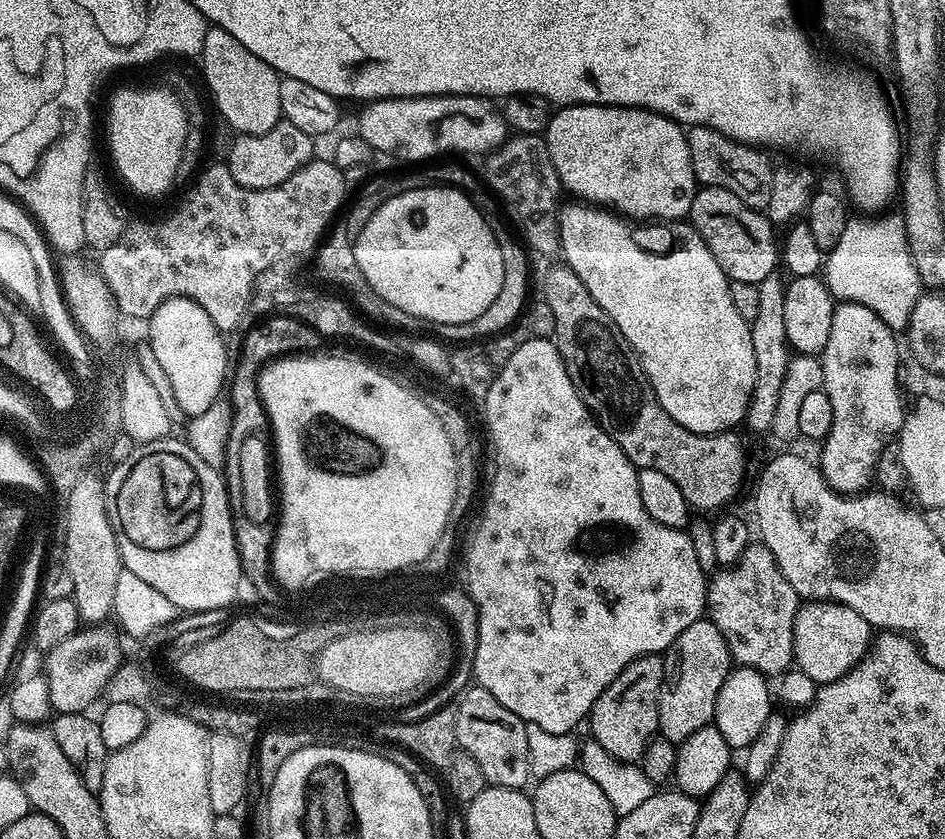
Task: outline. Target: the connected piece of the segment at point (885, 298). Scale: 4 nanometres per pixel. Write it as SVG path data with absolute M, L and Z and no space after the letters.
M899 215L880 216L877 220L871 220L868 216L860 216L857 220L856 217L849 219L846 230L842 230L842 238L838 238L838 246L834 246L832 251L827 253L822 279L837 301L866 306L893 330L907 329L908 319L922 294L918 270L908 249L904 221Z

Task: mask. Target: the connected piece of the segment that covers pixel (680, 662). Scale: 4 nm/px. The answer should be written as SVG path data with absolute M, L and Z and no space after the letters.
M711 618L690 622L678 638L663 652L664 681L658 702L659 735L680 745L690 734L709 727L716 719L716 703L722 684L734 667L732 652L722 630Z

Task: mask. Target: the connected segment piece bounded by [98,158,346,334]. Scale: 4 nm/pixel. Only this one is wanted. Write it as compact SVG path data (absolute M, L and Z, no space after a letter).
M328 158L309 160L304 167L290 174L286 182L266 190L238 186L227 163L220 162L206 168L195 177L194 183L187 189L188 197L173 216L157 224L129 223L122 238L118 238L118 242L114 242L114 246L105 252L99 253L98 275L106 282L121 317L132 316L136 322L147 321L156 313L158 306L162 306L162 302L181 296L202 306L202 310L210 314L210 322L214 322L216 329L221 334L229 334L243 322L244 315L249 315L252 288L258 274L279 259L287 256L304 258L308 251L311 253L329 231L333 223L331 220L344 200L344 173Z

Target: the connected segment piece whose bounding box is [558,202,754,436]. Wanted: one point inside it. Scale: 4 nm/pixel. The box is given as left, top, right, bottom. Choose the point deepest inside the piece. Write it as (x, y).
(658, 282)

